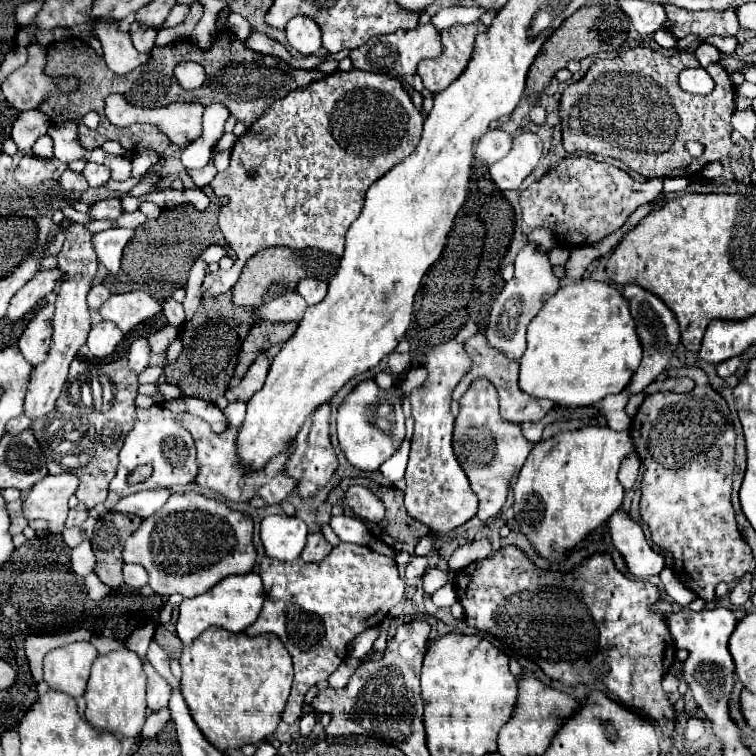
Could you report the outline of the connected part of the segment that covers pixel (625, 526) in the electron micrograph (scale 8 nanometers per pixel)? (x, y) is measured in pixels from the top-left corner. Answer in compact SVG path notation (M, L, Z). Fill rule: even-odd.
M617 511L609 519L609 529L613 537L613 545L623 555L629 573L635 577L649 577L659 575L665 567L663 555L653 551L641 531L641 527L623 511Z

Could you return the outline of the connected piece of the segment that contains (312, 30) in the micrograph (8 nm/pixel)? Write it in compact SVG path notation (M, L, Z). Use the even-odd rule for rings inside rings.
M297 15L289 19L285 27L289 43L301 51L303 55L315 55L323 49L321 45L321 29L317 29L317 23L305 15Z

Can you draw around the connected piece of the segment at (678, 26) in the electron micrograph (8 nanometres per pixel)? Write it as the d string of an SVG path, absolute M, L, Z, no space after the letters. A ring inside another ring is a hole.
M665 5L667 21L665 29L673 33L677 39L687 37L691 33L709 37L709 35L737 35L741 29L737 21L737 9L729 9L725 13L711 13L711 11L685 11L681 7Z

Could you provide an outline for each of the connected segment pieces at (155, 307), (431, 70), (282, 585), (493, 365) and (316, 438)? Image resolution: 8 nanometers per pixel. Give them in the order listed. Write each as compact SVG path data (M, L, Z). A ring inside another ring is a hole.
M131 291L123 295L111 295L111 299L99 309L105 321L119 325L123 333L129 333L141 321L155 317L161 311L161 303L143 291Z
M481 21L469 25L453 25L441 33L443 53L437 59L427 59L419 63L417 73L423 79L425 89L431 93L439 93L449 87L461 71L465 71L465 63L469 63L469 55L473 53L473 43L477 33L487 27Z
M339 543L333 547L331 555L319 563L305 563L303 559L277 561L265 557L259 575L267 597L257 621L247 627L247 635L273 633L291 653L295 681L283 711L283 721L293 723L301 717L307 689L325 681L345 659L347 645L361 631L379 625L385 615L403 601L405 581L393 559L353 543Z
M477 333L477 335L469 337L467 341L463 341L463 347L467 351L467 355L471 357L473 365L471 365L469 373L465 373L463 379L459 381L459 385L455 387L455 391L453 391L453 399L455 401L461 399L461 395L467 391L467 387L469 387L473 377L485 377L485 379L489 379L495 385L495 389L499 393L499 413L501 413L503 419L507 419L511 423L541 421L549 413L553 403L549 403L549 399L533 399L531 395L525 395L519 389L519 363L513 361L513 359L511 361L505 359L505 355L501 355L501 351L493 351L493 347L489 347L489 343L487 343L483 333Z
M327 401L321 407L317 407L317 411L313 411L313 415L309 415L309 419L305 419L305 427L301 427L301 431L297 433L295 451L291 453L291 459L285 467L285 473L291 475L293 479L297 479L297 489L299 489L301 497L315 495L321 487L327 485L327 481L331 479L331 475L337 469L335 449L329 441L329 415L331 415L331 405Z

